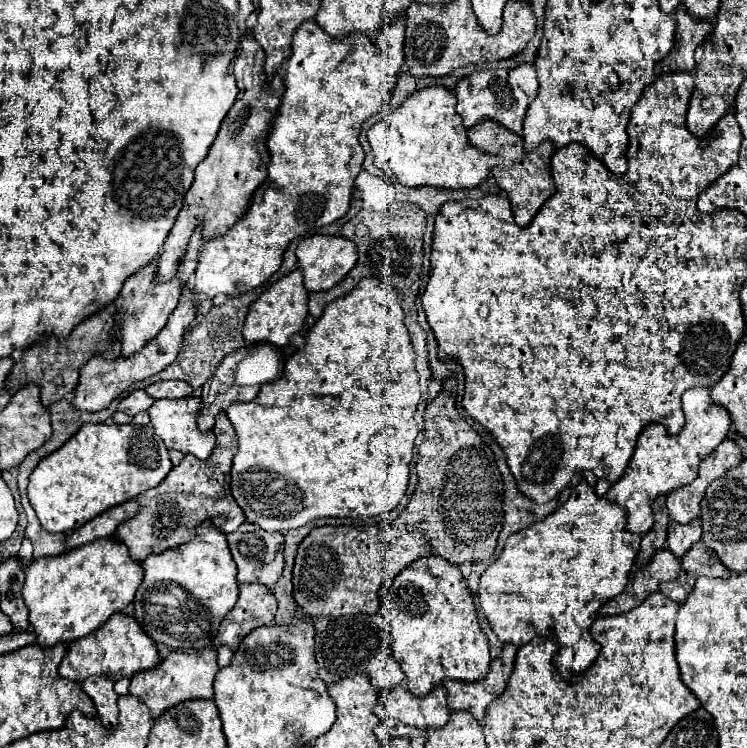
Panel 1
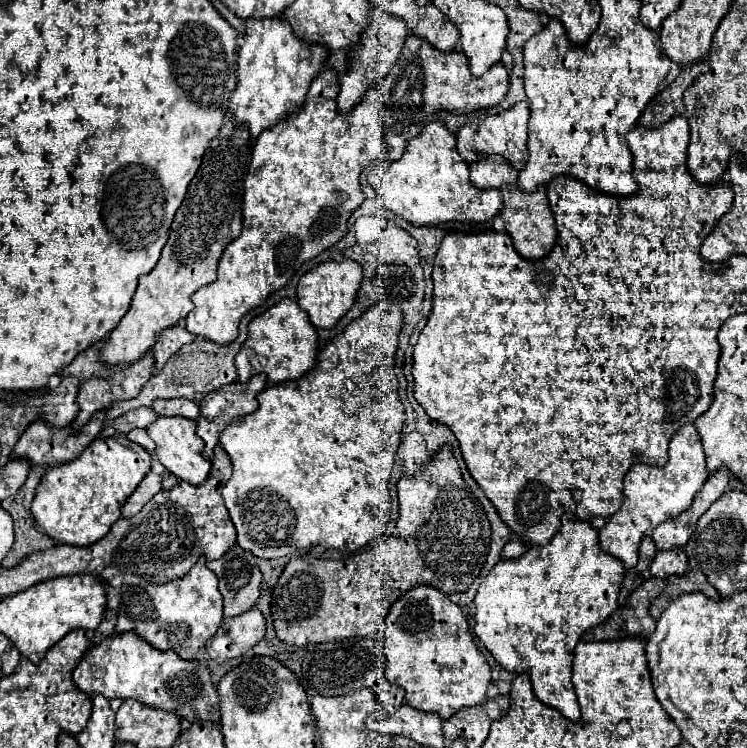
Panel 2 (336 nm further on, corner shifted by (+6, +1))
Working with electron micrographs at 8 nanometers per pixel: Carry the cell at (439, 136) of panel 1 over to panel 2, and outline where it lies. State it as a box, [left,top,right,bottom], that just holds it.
[368,123,502,227]

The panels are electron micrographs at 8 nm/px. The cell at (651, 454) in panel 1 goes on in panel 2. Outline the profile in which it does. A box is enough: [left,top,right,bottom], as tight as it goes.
[598,425,708,569]

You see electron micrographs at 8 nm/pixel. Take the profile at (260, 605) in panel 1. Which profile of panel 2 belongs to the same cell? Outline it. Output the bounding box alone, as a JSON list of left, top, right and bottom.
[206,609,266,663]

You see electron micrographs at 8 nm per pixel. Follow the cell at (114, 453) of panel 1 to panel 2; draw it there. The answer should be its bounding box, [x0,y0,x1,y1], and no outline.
[32,437,152,545]

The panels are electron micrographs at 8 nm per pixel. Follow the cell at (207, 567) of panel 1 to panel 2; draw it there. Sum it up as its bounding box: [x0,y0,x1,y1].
[116,559,222,659]

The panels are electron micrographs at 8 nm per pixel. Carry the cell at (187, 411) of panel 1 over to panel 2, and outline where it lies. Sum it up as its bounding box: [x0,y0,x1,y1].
[148,417,210,485]

